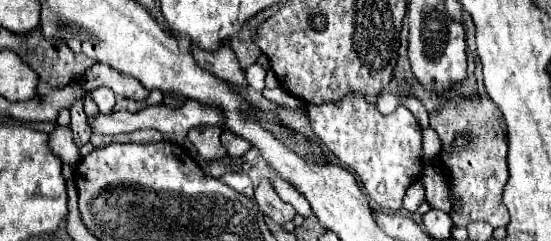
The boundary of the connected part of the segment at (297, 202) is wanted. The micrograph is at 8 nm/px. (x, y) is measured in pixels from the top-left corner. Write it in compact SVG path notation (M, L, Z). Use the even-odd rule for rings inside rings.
M274 178L274 180L272 180L272 186L274 186L274 190L278 192L278 196L280 196L284 202L290 202L290 204L296 208L298 214L308 216L308 214L312 212L308 200L306 200L292 184L286 184L282 178Z

